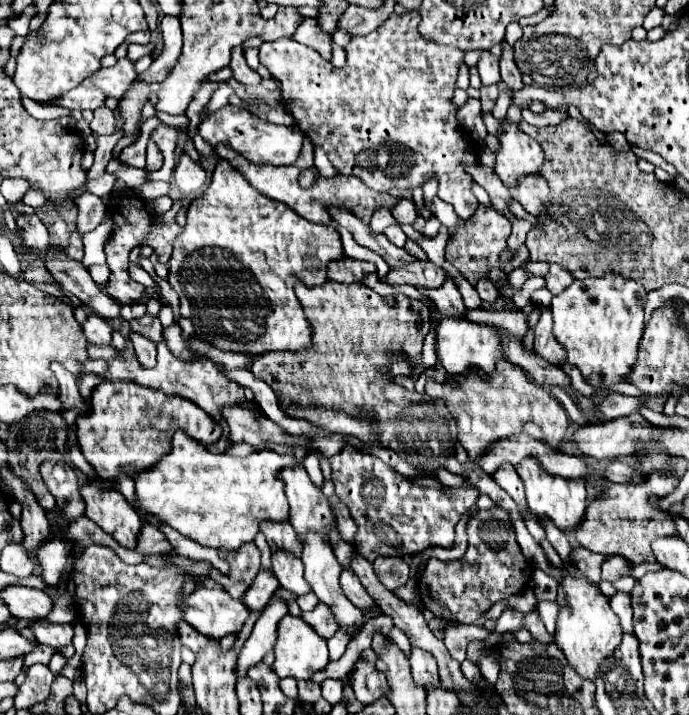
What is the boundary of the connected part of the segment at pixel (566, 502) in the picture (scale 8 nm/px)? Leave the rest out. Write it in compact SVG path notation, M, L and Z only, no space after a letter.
M527 457L517 465L517 473L525 483L525 493L527 493L527 503L529 509L535 517L547 515L559 529L575 529L587 507L587 497L585 497L585 481L583 479L563 479L557 475L551 475L535 457Z

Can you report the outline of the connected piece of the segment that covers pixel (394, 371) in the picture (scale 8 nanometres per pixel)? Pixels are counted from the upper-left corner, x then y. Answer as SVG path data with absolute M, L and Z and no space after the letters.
M401 359L401 361L391 361L391 369L389 369L389 377L395 379L399 375L405 375L409 377L413 371L411 371L411 363L407 359Z

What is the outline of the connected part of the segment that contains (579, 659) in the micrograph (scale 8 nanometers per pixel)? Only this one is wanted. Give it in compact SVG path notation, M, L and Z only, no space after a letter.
M565 575L559 579L557 603L561 607L557 617L555 643L565 653L569 663L577 669L577 673L585 679L595 679L601 661L613 655L615 647L621 643L621 625L617 615L613 615L609 607L609 599L601 593L597 583L583 579L581 575Z

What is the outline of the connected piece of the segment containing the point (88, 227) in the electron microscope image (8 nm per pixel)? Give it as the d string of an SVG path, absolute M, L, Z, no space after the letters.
M79 197L75 203L79 209L77 227L79 227L79 233L85 235L85 233L93 231L103 221L103 215L107 209L99 197Z

